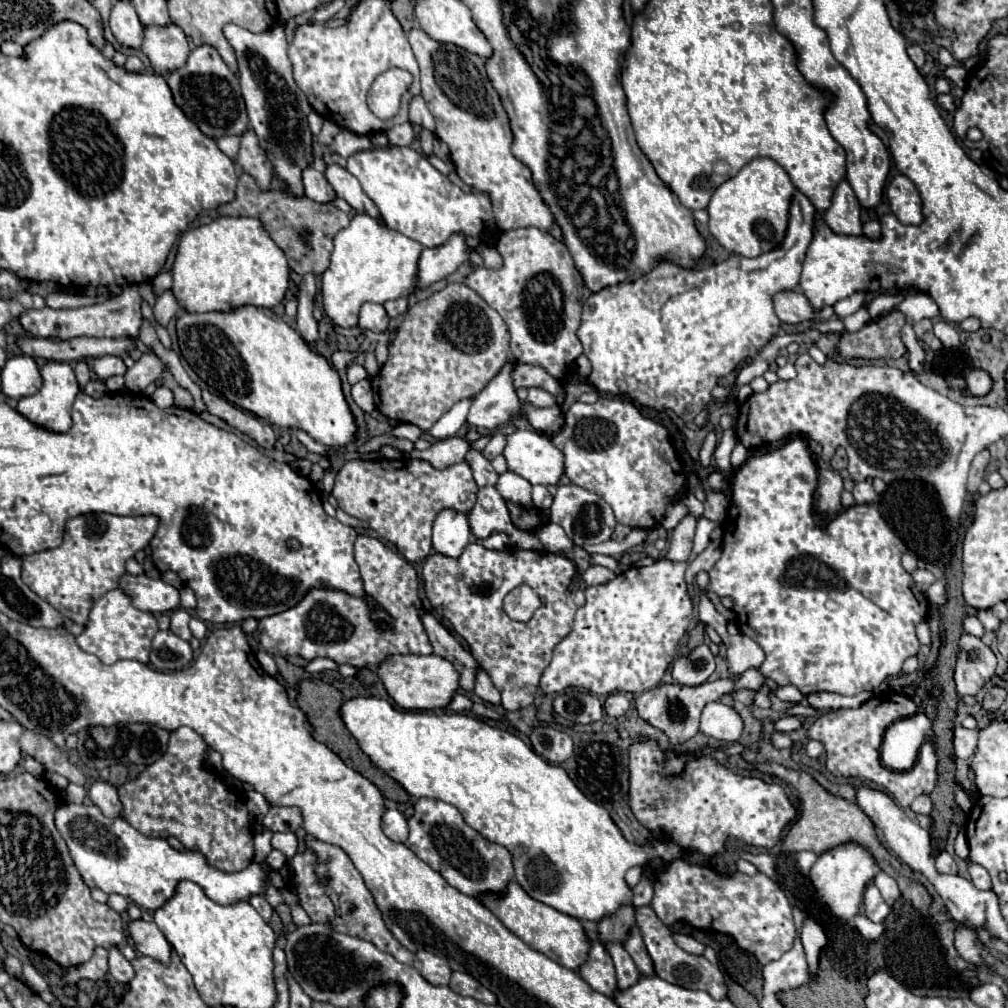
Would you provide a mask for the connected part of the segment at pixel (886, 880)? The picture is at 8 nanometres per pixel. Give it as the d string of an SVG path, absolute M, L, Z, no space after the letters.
M880 871L880 873L876 875L874 885L880 889L880 893L888 905L892 905L892 903L900 897L900 889L898 889L896 881L894 881L888 873L884 873L884 871Z

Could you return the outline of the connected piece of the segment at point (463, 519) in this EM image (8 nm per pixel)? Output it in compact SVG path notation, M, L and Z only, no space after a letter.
M442 511L432 527L432 549L446 557L460 557L472 539L468 517L458 511Z

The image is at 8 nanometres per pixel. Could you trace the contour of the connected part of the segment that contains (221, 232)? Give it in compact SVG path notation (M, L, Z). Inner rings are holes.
M218 217L210 225L188 229L180 237L172 263L172 293L188 313L232 311L244 305L272 309L286 295L288 271L284 253L268 239L258 219Z

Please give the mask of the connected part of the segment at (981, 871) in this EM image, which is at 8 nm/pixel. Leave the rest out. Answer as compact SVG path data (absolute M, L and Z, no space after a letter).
M976 863L968 865L968 873L970 873L976 889L990 889L990 875L982 865L976 865Z

